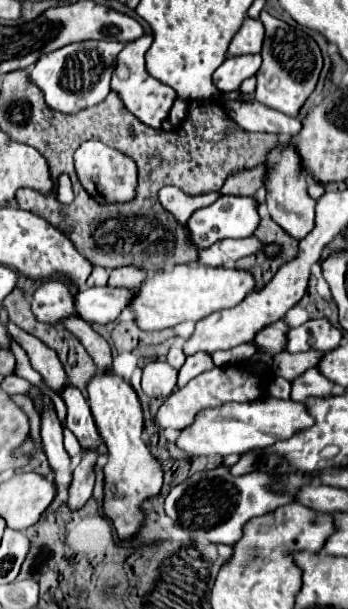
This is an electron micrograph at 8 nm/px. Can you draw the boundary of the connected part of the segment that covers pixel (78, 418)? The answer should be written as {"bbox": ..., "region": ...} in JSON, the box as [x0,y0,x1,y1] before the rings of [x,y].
{"bbox":[59,384,105,454],"region":[[[67,384],[59,392],[59,396],[67,406],[67,428],[75,434],[79,444],[83,448],[95,448],[101,454],[105,454],[97,428],[95,428],[95,422],[93,422],[93,416],[91,416],[91,410],[89,410],[89,404],[83,398],[83,394],[79,392],[79,388]]]}

